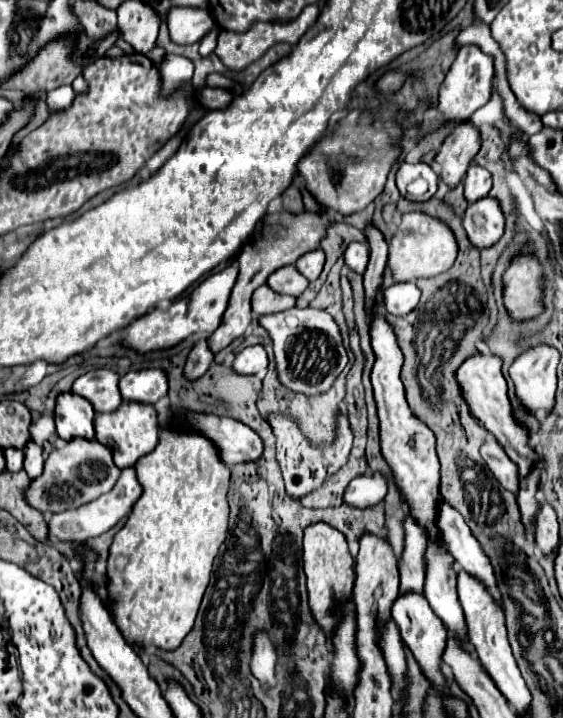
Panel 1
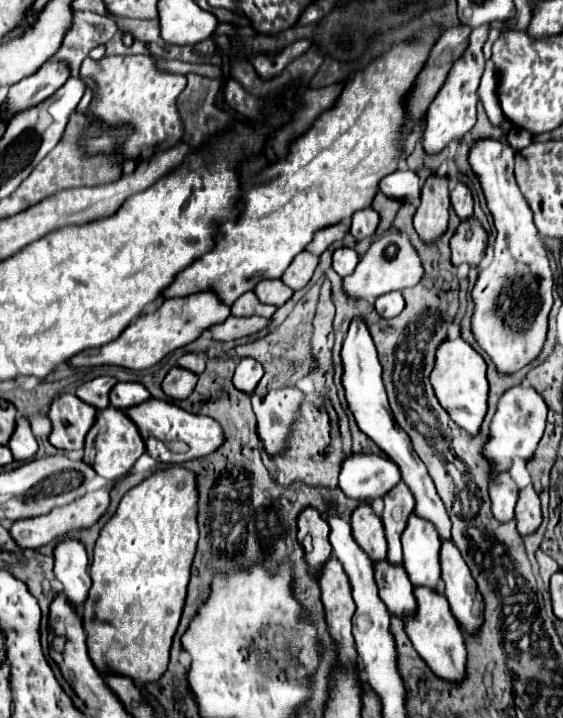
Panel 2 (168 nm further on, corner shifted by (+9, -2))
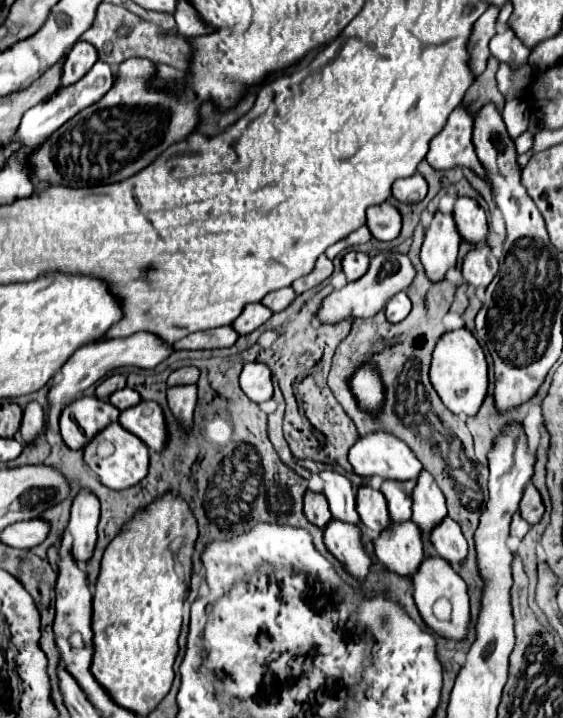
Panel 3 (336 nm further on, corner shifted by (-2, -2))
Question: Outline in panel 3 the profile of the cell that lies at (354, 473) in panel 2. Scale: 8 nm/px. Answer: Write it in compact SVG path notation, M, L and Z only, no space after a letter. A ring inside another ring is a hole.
M378 431L378 433L370 433L366 437L360 437L352 445L352 449L348 453L348 461L354 469L354 473L360 475L360 477L410 481L410 479L416 479L416 475L420 475L420 471L422 471L422 463L412 455L408 445L402 443L400 439L396 439L394 435L386 433L386 431Z

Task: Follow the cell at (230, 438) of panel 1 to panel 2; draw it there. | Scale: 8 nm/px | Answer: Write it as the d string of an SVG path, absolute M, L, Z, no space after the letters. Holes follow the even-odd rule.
M147 399L137 407L125 409L125 415L129 415L129 419L137 425L137 429L145 441L145 451L161 463L191 461L201 455L213 453L219 447L219 443L223 443L223 431L215 423L215 419L187 413L169 401Z

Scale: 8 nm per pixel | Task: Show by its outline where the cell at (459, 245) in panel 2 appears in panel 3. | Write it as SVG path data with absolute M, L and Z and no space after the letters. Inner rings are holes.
M486 241L482 245L472 247L472 251L466 253L464 263L462 263L462 275L470 287L488 285L494 279L496 269L490 263L490 259L492 259L490 253L492 251L490 251L490 245Z

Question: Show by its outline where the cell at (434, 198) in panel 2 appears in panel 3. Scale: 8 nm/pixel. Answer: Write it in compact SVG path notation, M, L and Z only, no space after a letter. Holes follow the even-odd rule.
M436 213L430 227L426 229L426 239L420 251L426 275L432 281L440 281L446 271L456 263L460 235L456 235L456 223L452 213Z

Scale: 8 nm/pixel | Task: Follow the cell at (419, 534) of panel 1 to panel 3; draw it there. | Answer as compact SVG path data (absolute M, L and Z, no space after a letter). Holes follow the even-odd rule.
M382 481L380 491L384 493L388 501L388 511L392 521L404 523L412 515L412 487L416 487L416 481Z

